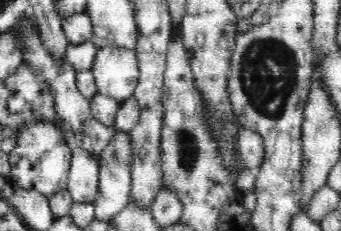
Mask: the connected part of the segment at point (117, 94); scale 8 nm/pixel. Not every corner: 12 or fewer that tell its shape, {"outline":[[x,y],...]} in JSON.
{"outline":[[97,48],[90,70],[99,94],[128,101],[139,80],[134,50]]}

